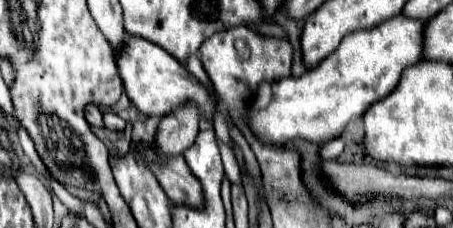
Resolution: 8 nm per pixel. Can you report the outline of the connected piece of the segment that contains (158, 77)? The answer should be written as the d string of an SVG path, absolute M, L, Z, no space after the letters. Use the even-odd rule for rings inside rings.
M129 36L123 48L119 50L119 54L115 54L115 64L119 70L119 78L123 82L125 94L129 96L131 104L141 114L163 116L175 106L179 106L179 102L185 102L187 98L195 98L203 114L209 120L213 120L215 100L211 98L209 90L197 78L193 78L185 68L179 68L179 62L169 58L169 54L161 46L155 46L153 42L147 42L145 38L139 38L139 36Z

